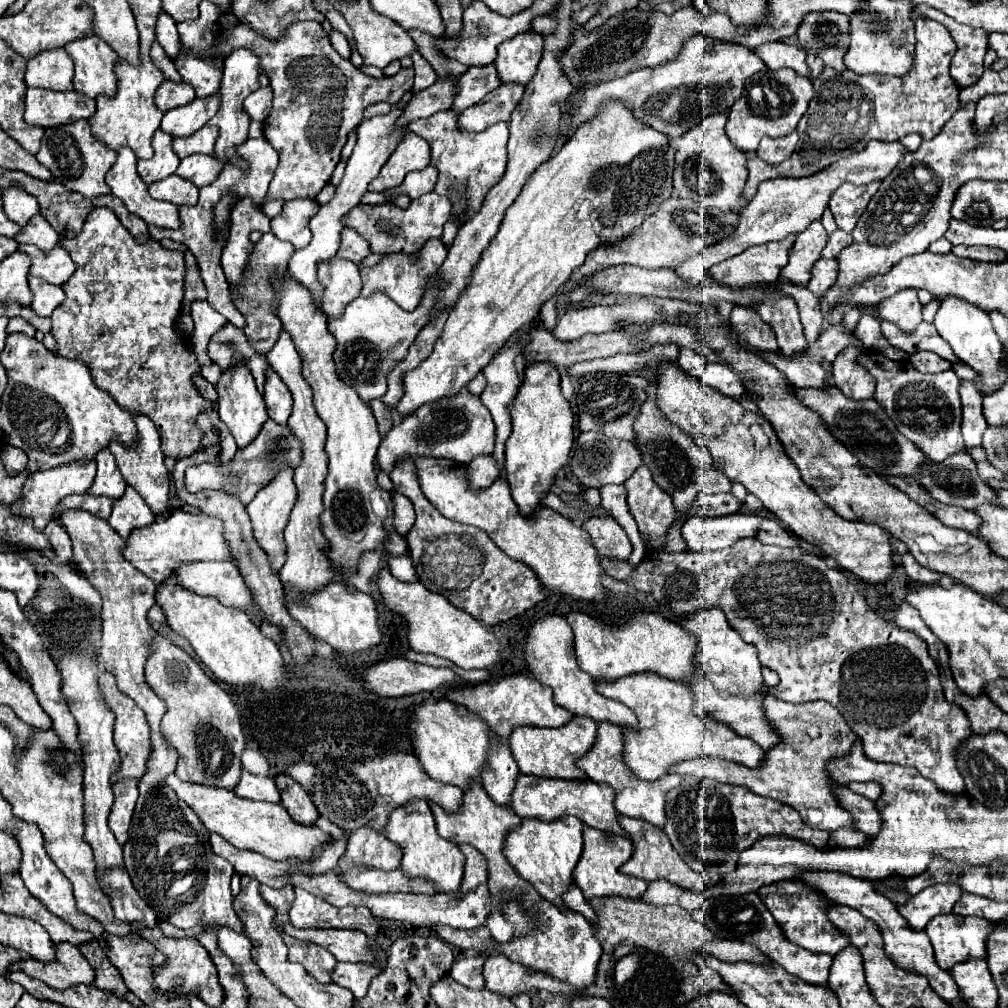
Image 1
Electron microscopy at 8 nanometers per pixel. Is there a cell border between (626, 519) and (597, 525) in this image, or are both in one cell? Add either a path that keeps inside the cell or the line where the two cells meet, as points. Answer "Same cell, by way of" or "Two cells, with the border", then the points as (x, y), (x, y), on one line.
Two cells, with the border (608, 515), (613, 516), (622, 525), (632, 543), (633, 552), (628, 561)

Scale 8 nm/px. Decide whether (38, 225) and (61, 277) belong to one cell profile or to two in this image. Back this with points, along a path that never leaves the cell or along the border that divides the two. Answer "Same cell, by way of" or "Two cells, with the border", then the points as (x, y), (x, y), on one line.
Two cells, with the border (19, 244), (31, 244), (44, 252), (49, 252), (52, 251), (52, 248), (57, 243), (61, 242)

